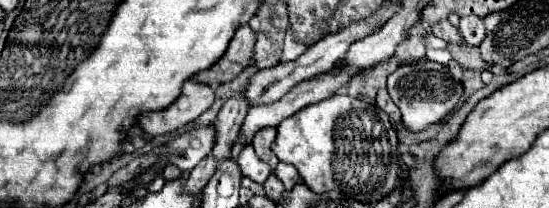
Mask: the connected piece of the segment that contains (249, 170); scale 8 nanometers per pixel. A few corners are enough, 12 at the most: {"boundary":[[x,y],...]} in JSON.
{"boundary":[[245,146],[237,162],[243,176],[263,184],[269,166]]}

